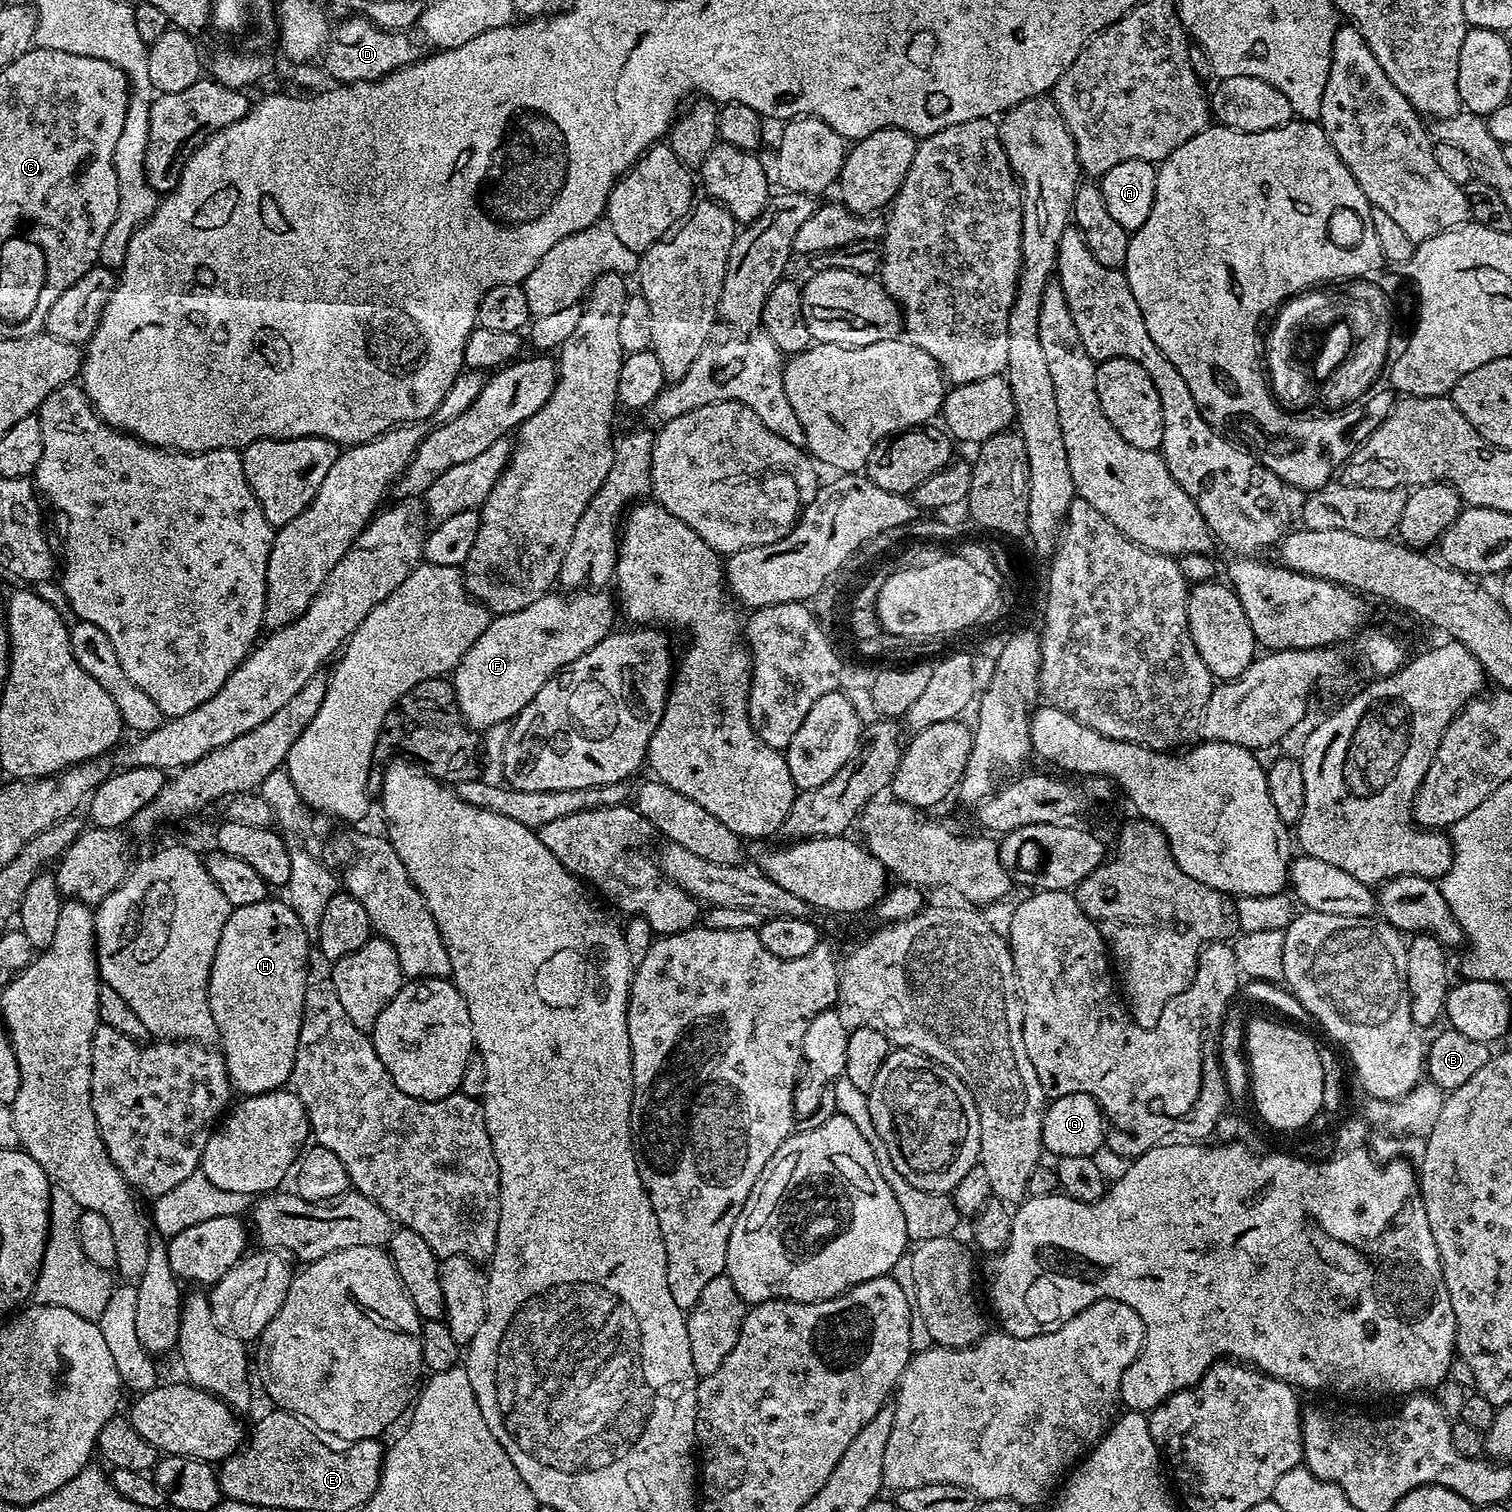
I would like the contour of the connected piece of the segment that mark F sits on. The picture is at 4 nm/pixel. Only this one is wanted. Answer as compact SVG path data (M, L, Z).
M580 590L577 591L575 594L560 594L564 596L556 596L557 594L549 594L547 596L543 596L542 598L538 598L538 602L530 602L530 606L526 606L525 608L523 608L522 610L518 610L517 612L506 612L503 614L493 615L491 619L489 619L488 625L486 626L486 630L478 638L478 642L474 642L474 646L470 646L470 650L466 650L466 654L464 655L464 657L462 657L461 660L458 661L458 663L456 663L456 667L450 676L450 683L453 690L456 692L456 701L458 702L458 706L460 707L460 712L462 715L464 715L464 720L466 723L468 723L469 728L473 730L485 730L490 726L494 726L495 723L509 723L515 720L516 715L518 715L518 713L520 713L520 711L523 710L524 707L532 701L532 699L534 698L534 694L538 694L538 690L541 688L543 684L547 682L549 678L556 675L556 673L559 672L560 669L564 668L570 662L574 662L578 658L582 658L582 654L586 654L594 646L598 646L598 642L602 642L605 638L607 638L607 636L609 636L609 634L613 631L614 625L612 625L612 619L615 618L617 609L614 607L614 604L613 604L614 609L612 609L611 602L608 601L607 598L603 596L604 594L605 593L600 590Z

